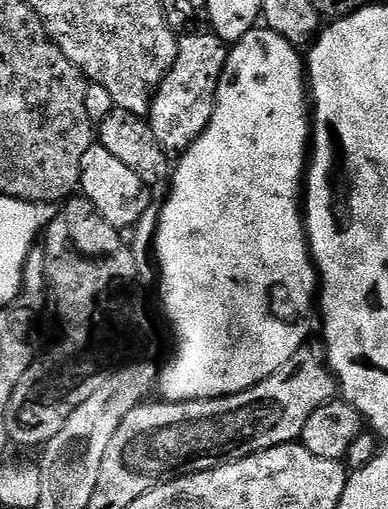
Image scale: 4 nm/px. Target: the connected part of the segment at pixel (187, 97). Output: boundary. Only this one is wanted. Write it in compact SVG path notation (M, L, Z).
M205 32L186 33L178 41L175 62L171 64L165 79L159 84L157 94L149 106L147 121L150 128L155 132L155 140L159 140L161 147L170 152L184 152L188 150L189 145L205 131L213 111L213 101L217 95L219 76L223 72L223 64L229 55L229 46L222 42L214 33L201 33Z

